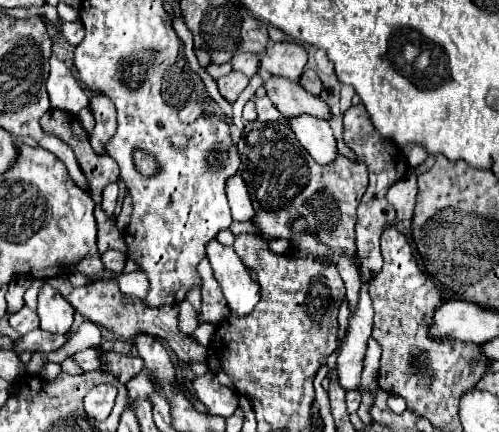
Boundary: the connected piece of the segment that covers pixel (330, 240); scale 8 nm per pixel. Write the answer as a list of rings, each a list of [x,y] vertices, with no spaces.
[[[248,122],[238,142],[242,156],[242,178],[250,190],[256,210],[254,222],[262,228],[266,242],[274,238],[290,238],[292,222],[304,218],[310,232],[332,250],[342,250],[348,256],[356,254],[356,208],[368,188],[368,170],[362,162],[350,162],[340,156],[330,166],[320,166],[310,160],[310,154],[298,144],[288,124]]]

